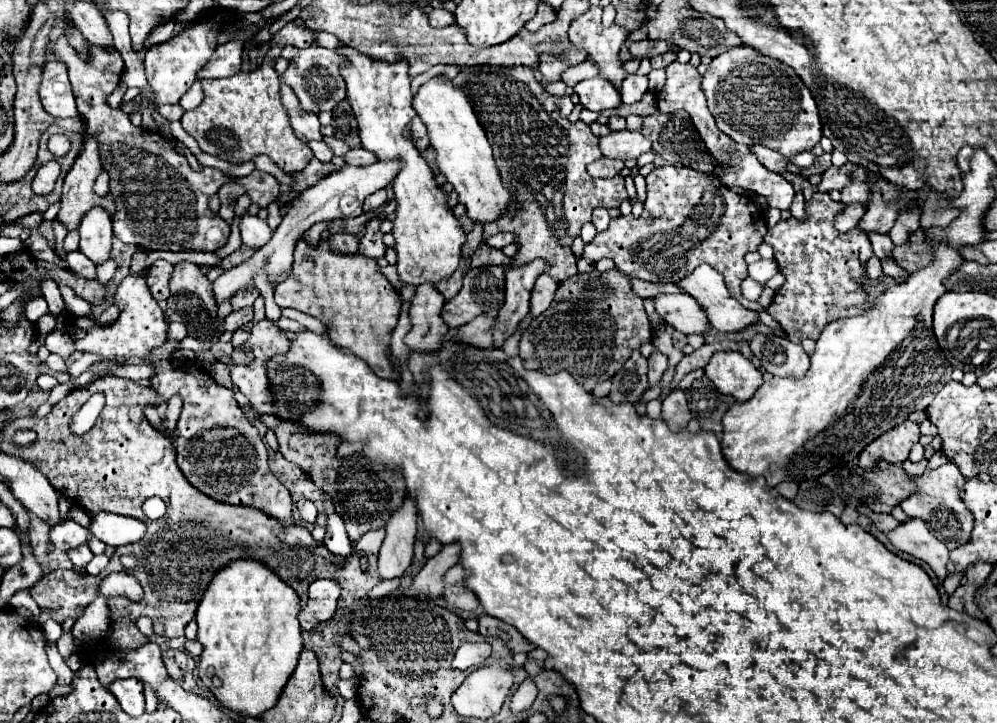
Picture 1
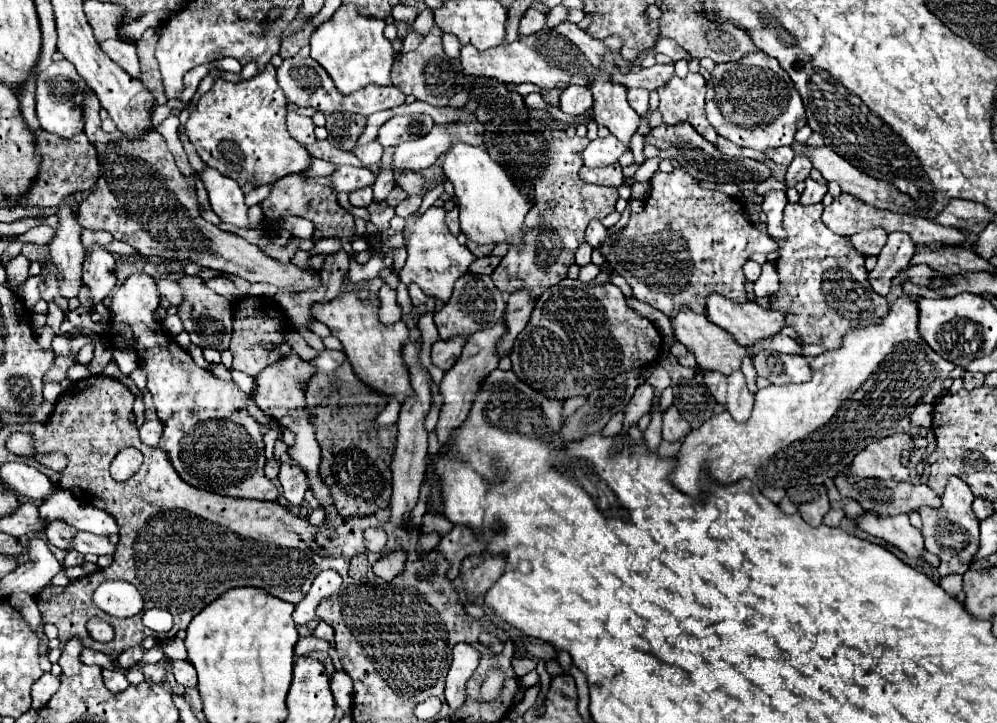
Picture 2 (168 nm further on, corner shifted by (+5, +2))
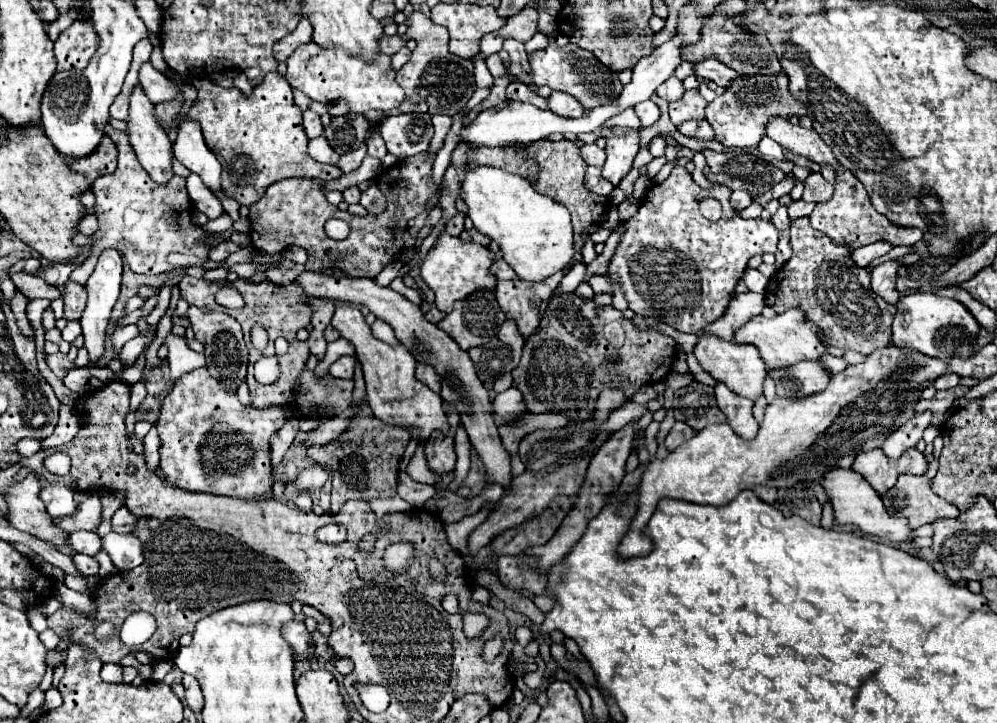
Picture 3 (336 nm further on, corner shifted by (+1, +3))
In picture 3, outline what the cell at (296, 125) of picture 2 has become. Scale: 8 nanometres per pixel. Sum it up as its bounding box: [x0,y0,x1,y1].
[303,111,323,139]

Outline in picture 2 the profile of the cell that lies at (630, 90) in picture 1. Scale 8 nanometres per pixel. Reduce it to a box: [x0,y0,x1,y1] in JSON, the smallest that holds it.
[627,88,649,116]

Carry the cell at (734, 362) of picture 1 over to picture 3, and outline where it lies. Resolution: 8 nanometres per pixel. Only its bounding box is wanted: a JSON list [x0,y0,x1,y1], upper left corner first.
[715,383,759,439]

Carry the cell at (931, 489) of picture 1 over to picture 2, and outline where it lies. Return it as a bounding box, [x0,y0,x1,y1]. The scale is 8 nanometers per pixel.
[921,476,979,574]

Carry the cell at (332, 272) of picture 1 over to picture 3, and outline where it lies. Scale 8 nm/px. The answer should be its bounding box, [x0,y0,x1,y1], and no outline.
[331,305,449,441]

